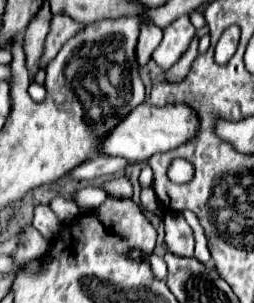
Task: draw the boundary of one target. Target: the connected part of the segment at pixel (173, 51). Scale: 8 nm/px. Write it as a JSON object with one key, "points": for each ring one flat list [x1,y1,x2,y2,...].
{"points":[[189,16,177,18,173,24,169,24,163,30,163,40,153,52,153,60,163,68,171,68,177,58,181,58,185,46,189,46,189,40,195,36,195,28,189,22]]}

